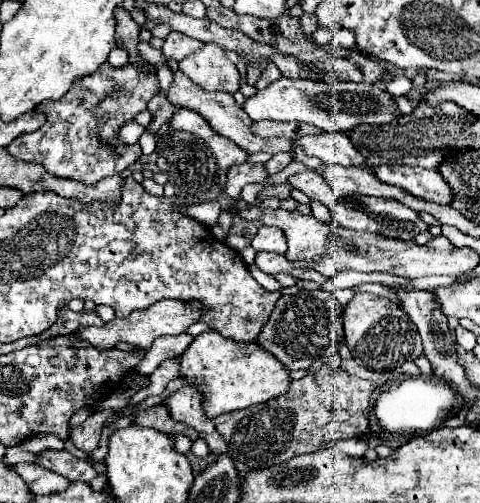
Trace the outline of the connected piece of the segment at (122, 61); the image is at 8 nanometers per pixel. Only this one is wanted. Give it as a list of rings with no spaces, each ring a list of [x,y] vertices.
[[[115,47],[113,50],[111,50],[107,61],[115,67],[121,67],[126,64],[128,64],[129,57],[127,52],[125,50]]]

